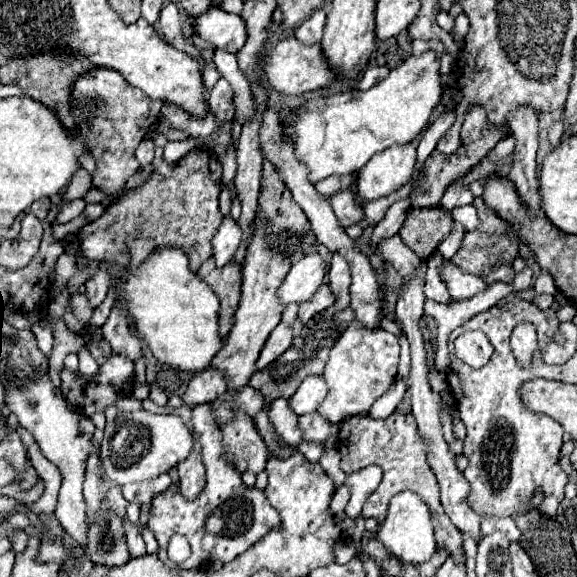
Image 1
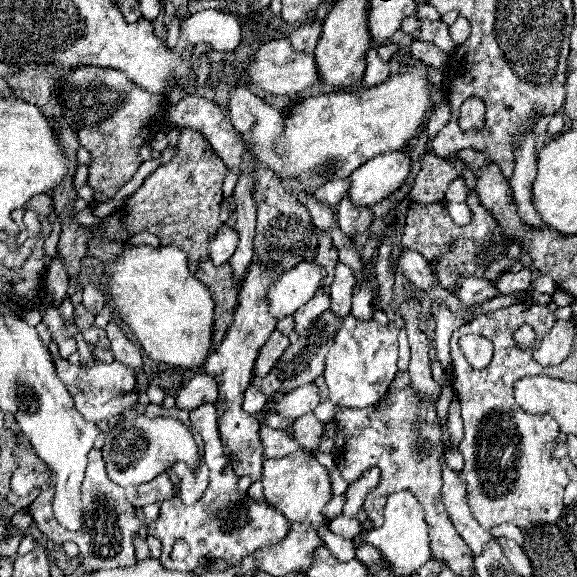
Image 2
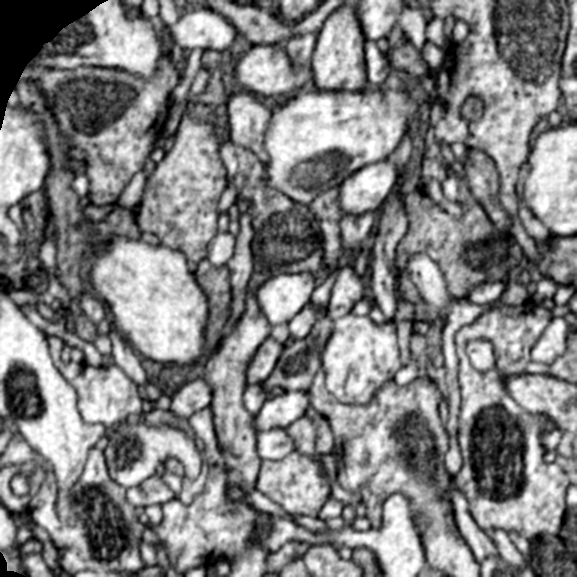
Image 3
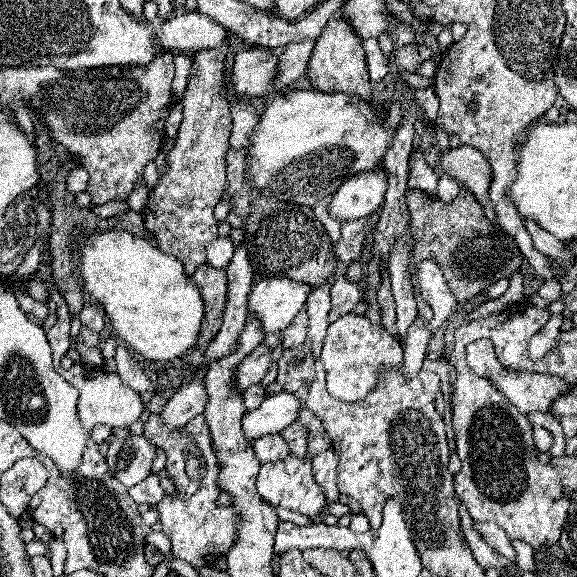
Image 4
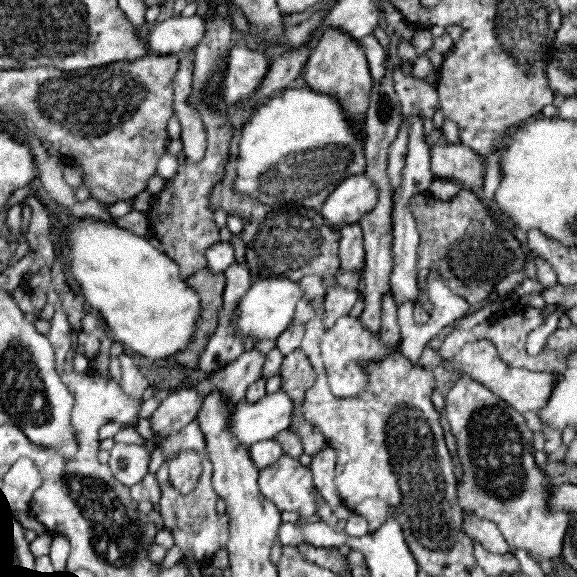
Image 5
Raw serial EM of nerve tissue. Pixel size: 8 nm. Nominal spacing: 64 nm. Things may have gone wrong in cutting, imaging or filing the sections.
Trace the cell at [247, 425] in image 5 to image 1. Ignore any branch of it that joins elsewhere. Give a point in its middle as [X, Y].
[310, 394]

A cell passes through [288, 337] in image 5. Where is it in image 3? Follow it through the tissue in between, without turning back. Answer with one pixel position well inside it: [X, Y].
[300, 326]

